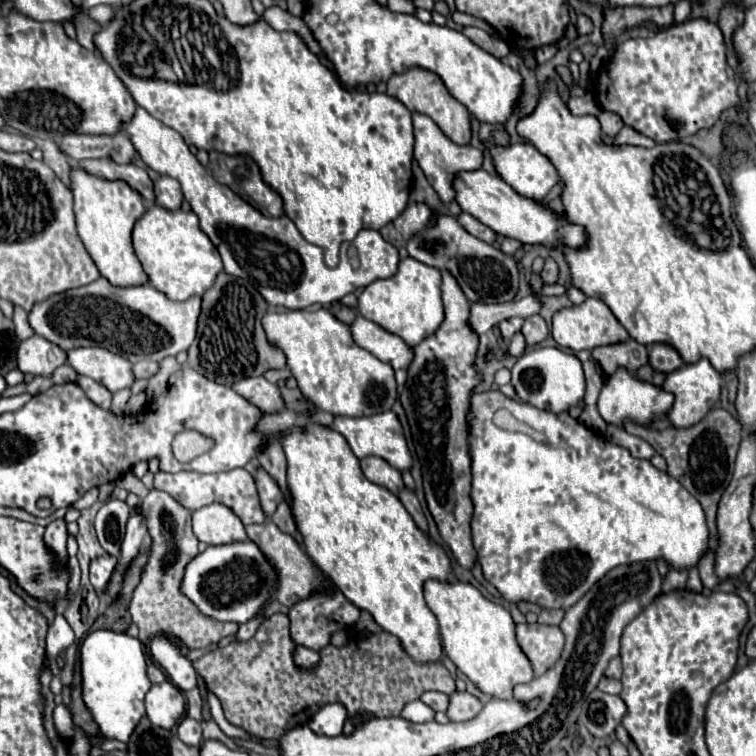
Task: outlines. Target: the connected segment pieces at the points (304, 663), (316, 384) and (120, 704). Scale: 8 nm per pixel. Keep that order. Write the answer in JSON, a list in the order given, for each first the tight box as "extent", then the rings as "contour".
[{"extent":[296,646,318,668],"contour":[[[304,646],[298,648],[298,652],[296,652],[296,664],[298,666],[312,668],[316,662],[318,662],[318,652],[316,650],[310,650],[310,648],[304,648]]]},{"extent":[262,310,396,416],"contour":[[[268,310],[262,318],[266,338],[272,346],[280,348],[288,360],[288,368],[298,382],[300,392],[320,410],[334,416],[372,416],[378,412],[388,412],[396,402],[396,380],[390,364],[378,360],[372,352],[354,344],[350,328],[340,322],[330,310]]]},{"extent":[80,632,152,742],"contour":[[[90,632],[80,648],[80,666],[84,702],[90,708],[94,722],[100,726],[102,736],[128,742],[136,724],[144,716],[144,698],[152,686],[146,676],[146,656],[142,642],[138,638],[130,638],[124,632]]]}]

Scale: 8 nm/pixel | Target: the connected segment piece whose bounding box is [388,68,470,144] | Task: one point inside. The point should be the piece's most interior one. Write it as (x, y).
(420, 91)

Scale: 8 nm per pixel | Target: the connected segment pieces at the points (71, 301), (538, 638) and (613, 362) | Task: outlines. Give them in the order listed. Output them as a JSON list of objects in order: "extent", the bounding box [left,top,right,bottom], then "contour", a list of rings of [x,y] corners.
[{"extent":[28,276,200,362],"contour":[[[100,276],[88,286],[50,296],[50,300],[36,304],[28,314],[28,320],[38,336],[58,344],[62,350],[100,346],[130,362],[160,362],[166,356],[176,356],[190,348],[196,338],[200,310],[200,296],[192,296],[186,302],[174,302],[150,284],[118,288]]]},{"extent":[516,624,564,676],"contour":[[[520,624],[516,626],[518,644],[534,666],[534,674],[542,676],[550,670],[564,648],[564,634],[558,626],[542,626],[542,624]]]},{"extent":[592,340,648,376],"contour":[[[626,340],[622,344],[598,346],[592,350],[594,360],[600,364],[606,376],[614,374],[618,368],[626,368],[628,372],[636,372],[638,368],[648,364],[648,348],[638,344],[636,340]]]}]

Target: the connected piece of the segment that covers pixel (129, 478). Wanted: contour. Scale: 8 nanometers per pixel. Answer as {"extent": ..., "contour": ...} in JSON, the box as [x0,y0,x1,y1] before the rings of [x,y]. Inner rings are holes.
{"extent":[116,474,150,498],"contour":[[[126,474],[126,476],[122,476],[122,478],[118,478],[116,480],[116,484],[120,486],[120,488],[124,488],[124,490],[128,490],[128,492],[134,492],[136,496],[140,496],[140,498],[144,498],[150,490],[138,480],[138,478],[134,478],[132,474]]]}

